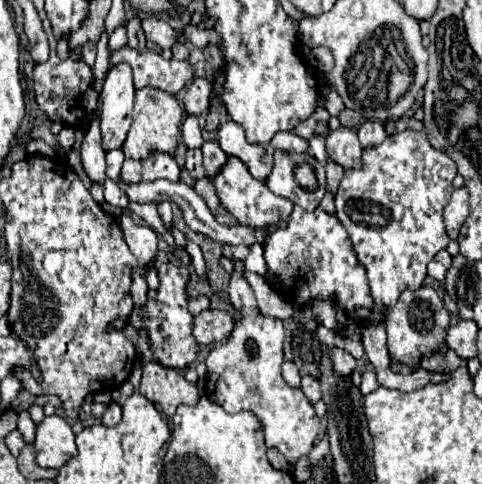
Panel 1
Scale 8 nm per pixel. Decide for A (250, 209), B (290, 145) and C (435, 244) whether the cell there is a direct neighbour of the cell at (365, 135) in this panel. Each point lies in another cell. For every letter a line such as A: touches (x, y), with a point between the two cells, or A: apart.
A: apart
B: apart
C: touches (378, 144)

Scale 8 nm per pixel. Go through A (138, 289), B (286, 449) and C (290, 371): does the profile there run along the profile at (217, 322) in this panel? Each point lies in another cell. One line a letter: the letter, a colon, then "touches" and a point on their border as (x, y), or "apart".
A: apart
B: touches (232, 328)
C: apart

